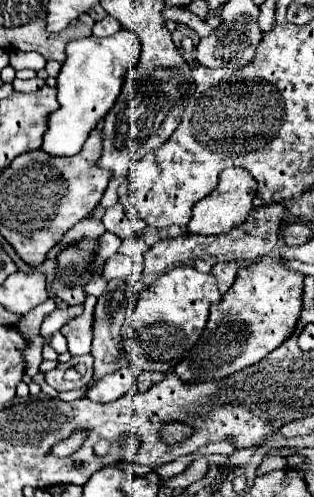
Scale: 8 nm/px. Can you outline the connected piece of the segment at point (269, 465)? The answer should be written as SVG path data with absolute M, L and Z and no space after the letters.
M267 456L263 459L262 463L257 469L256 476L265 475L277 469L285 469L285 467L287 467L287 460L285 457Z

